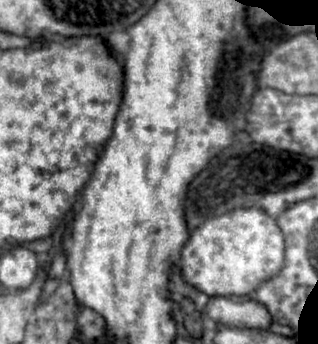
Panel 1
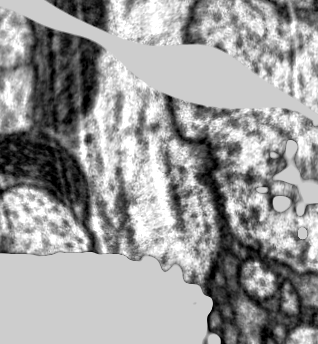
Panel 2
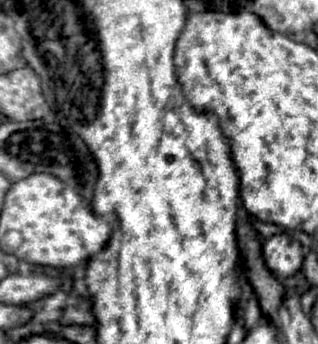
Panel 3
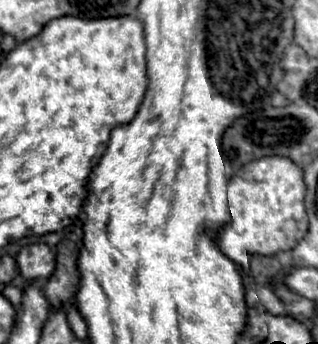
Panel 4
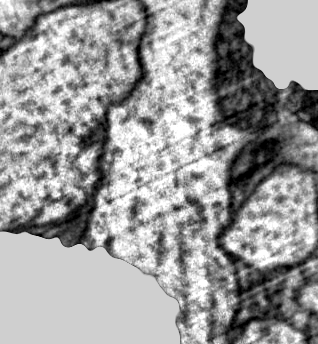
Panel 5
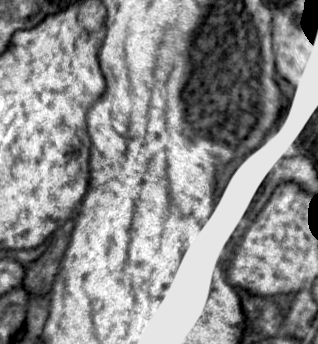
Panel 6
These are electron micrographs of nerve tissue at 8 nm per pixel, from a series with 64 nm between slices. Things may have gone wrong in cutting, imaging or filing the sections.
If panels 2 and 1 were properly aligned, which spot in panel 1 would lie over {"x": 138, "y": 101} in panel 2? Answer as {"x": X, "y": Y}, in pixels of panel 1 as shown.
{"x": 156, "y": 110}

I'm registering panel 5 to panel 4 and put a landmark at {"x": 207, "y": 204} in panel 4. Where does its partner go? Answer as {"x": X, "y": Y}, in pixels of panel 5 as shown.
{"x": 203, "y": 204}

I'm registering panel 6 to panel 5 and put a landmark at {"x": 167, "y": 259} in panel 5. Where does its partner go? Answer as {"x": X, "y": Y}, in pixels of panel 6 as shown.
{"x": 141, "y": 270}

